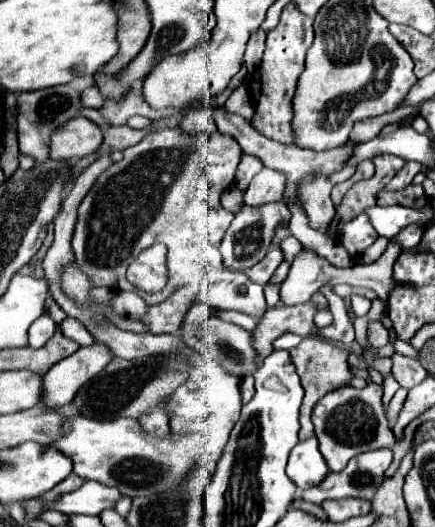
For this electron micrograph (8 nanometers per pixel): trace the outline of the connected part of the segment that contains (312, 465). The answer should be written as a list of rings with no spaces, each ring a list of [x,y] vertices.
[[[317,438],[301,440],[289,454],[289,464],[287,464],[287,476],[297,484],[299,490],[317,486],[325,474],[329,472],[325,458],[321,456],[317,448]]]

